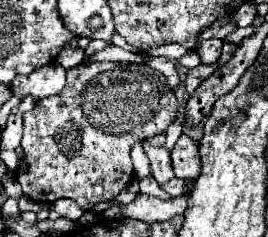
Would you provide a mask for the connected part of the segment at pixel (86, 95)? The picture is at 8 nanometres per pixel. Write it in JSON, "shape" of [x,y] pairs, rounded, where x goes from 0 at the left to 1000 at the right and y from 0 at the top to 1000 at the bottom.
{"shape":[[[332,266],[257,291],[243,376],[146,426],[86,485],[78,620],[90,654],[63,705],[63,764],[86,789],[86,823],[146,857],[198,857],[250,831],[310,882],[332,882],[369,848],[429,840],[451,797],[496,764],[489,620],[586,561],[616,561],[653,468],[653,392],[631,376],[616,325],[549,274]]]}

